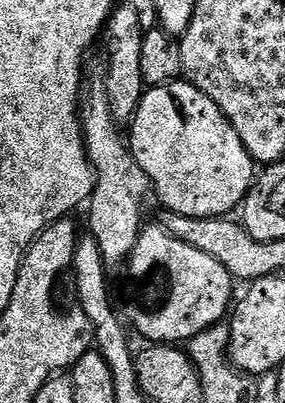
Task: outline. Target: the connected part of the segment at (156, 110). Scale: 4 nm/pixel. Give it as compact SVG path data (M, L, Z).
M176 79L165 85L148 88L140 99L139 110L130 122L129 148L145 171L150 188L159 196L164 210L186 217L227 217L240 208L257 176L256 162L241 143L239 132L231 126L227 116L187 79Z

